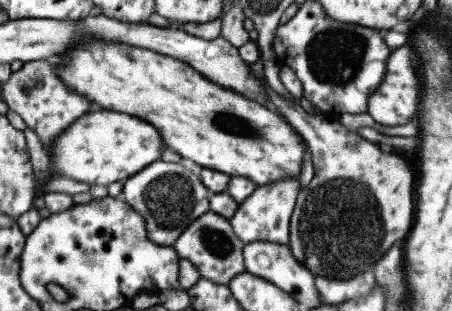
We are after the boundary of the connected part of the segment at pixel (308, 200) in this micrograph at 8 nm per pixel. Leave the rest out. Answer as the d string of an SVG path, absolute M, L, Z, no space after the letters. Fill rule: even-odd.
M264 85L264 100L303 138L311 154L313 176L304 188L298 191L294 211L290 215L288 248L300 265L313 275L344 280L372 270L380 256L398 239L404 239L413 222L412 184L414 184L413 161L404 160L400 152L384 154L360 138L348 132L338 122L330 122L319 114L305 112L297 101L279 95Z

